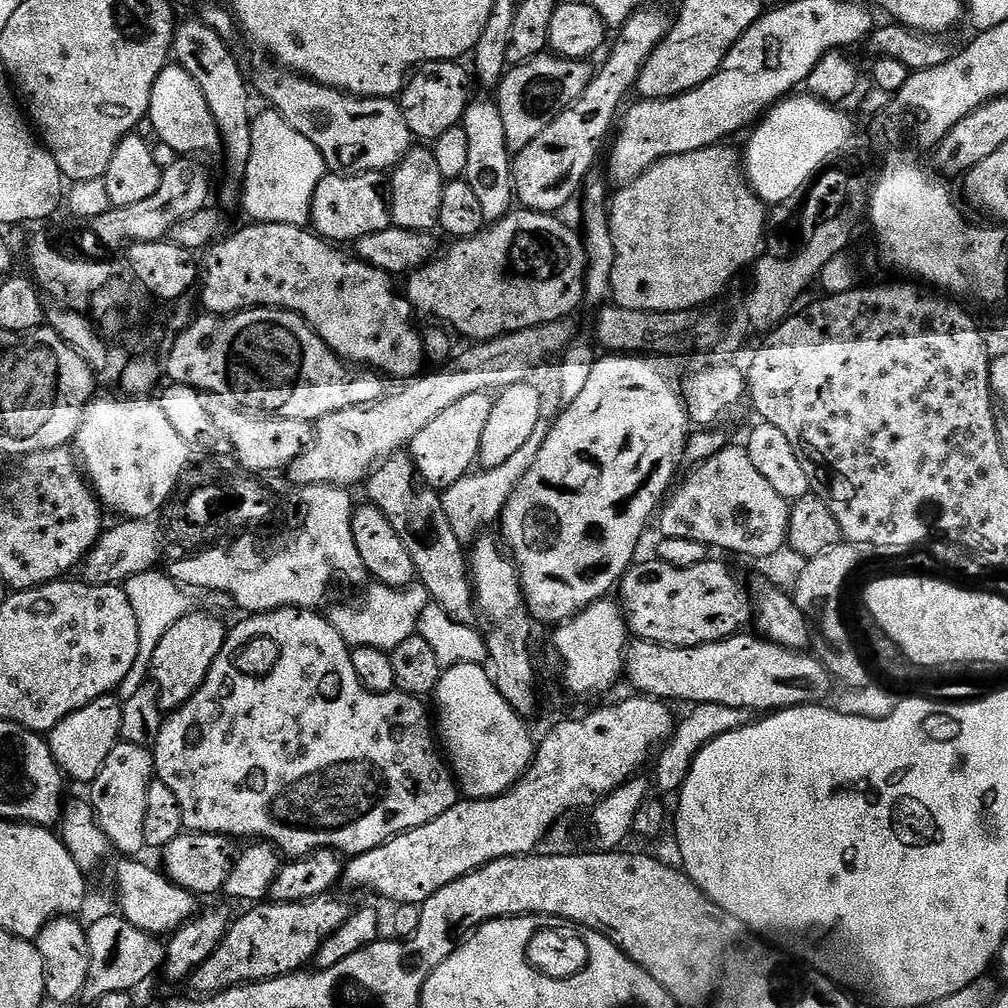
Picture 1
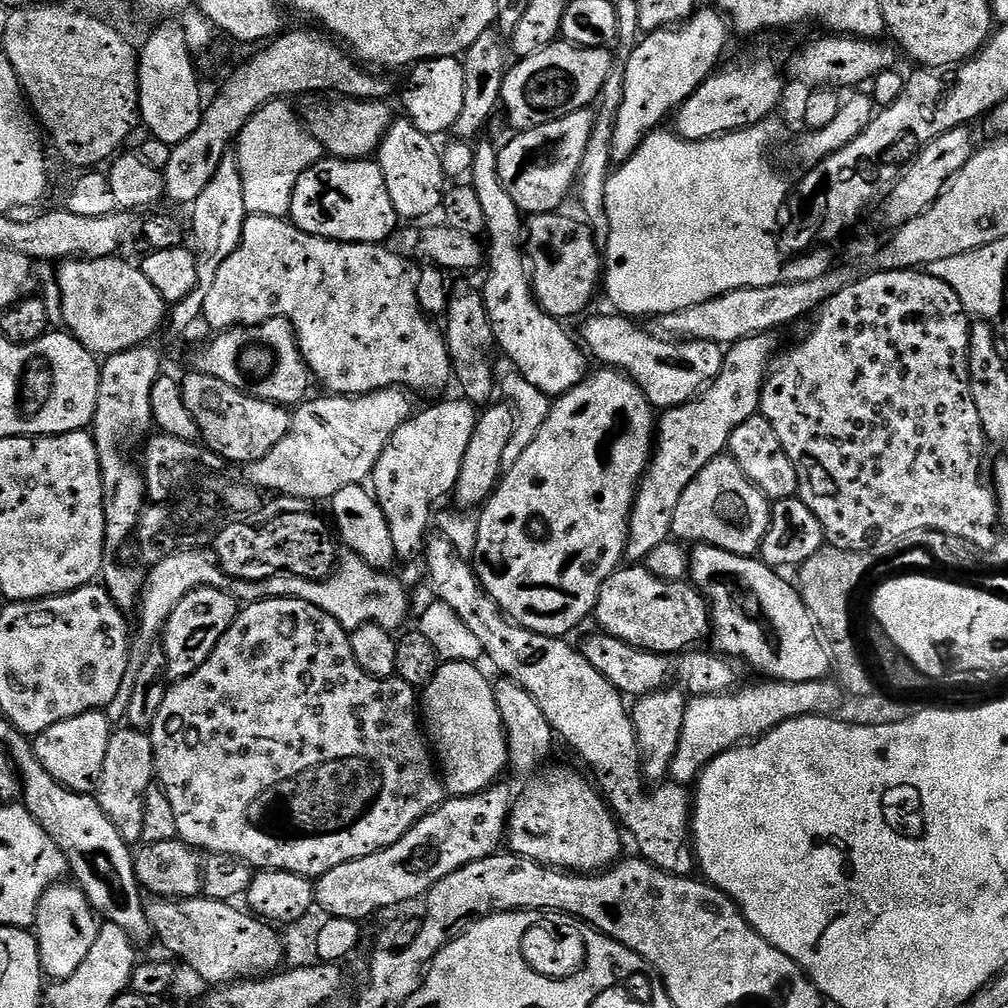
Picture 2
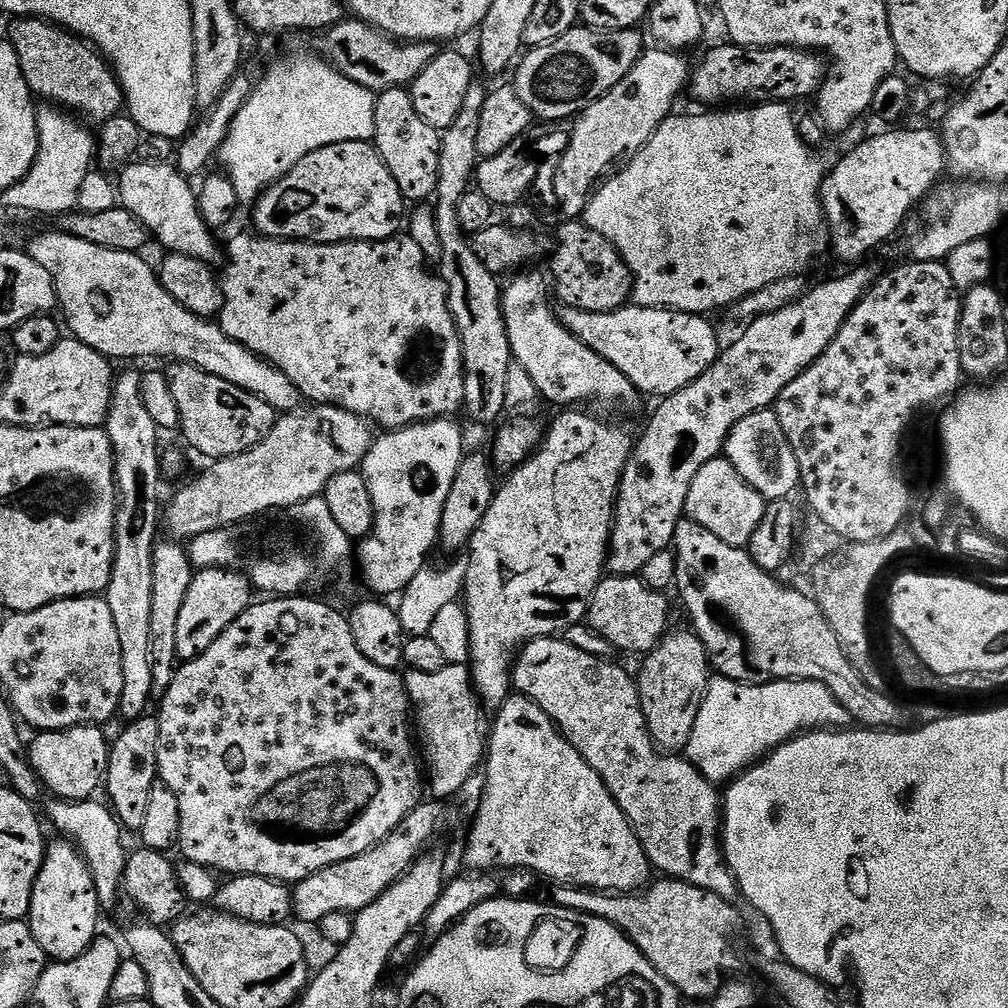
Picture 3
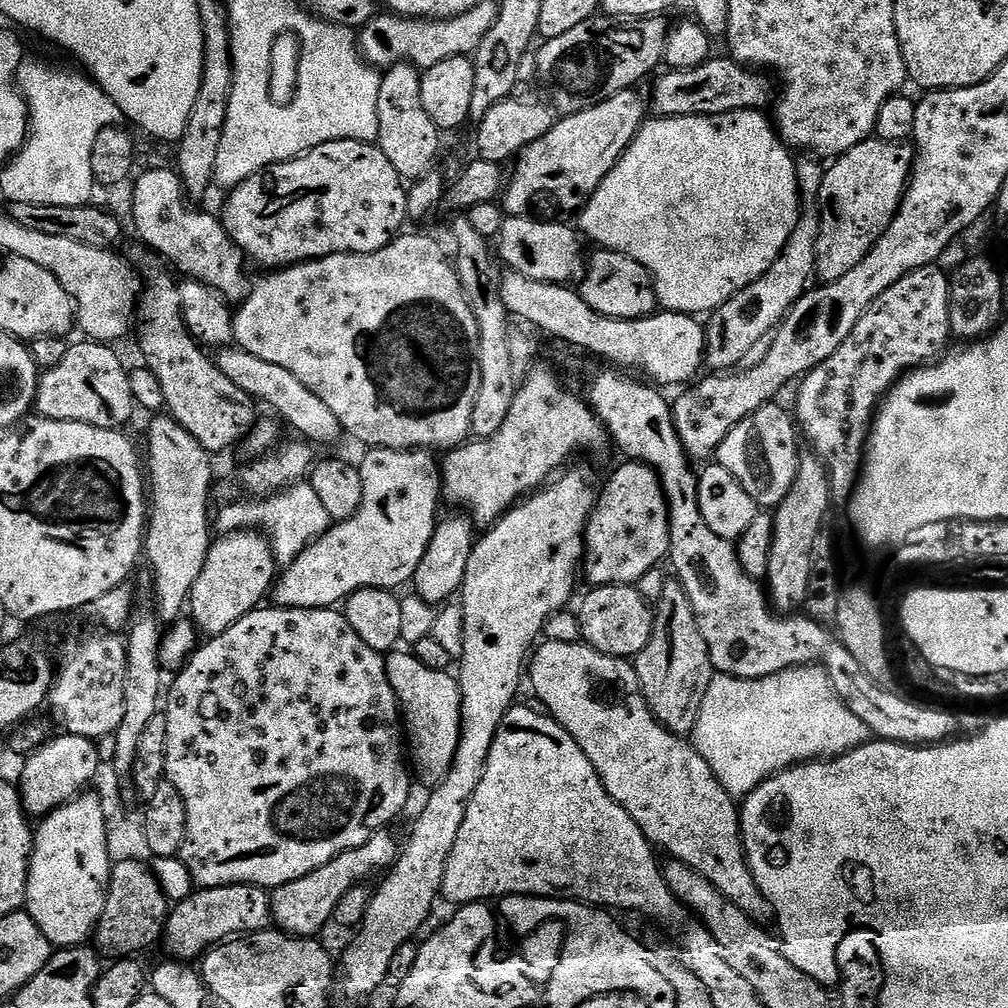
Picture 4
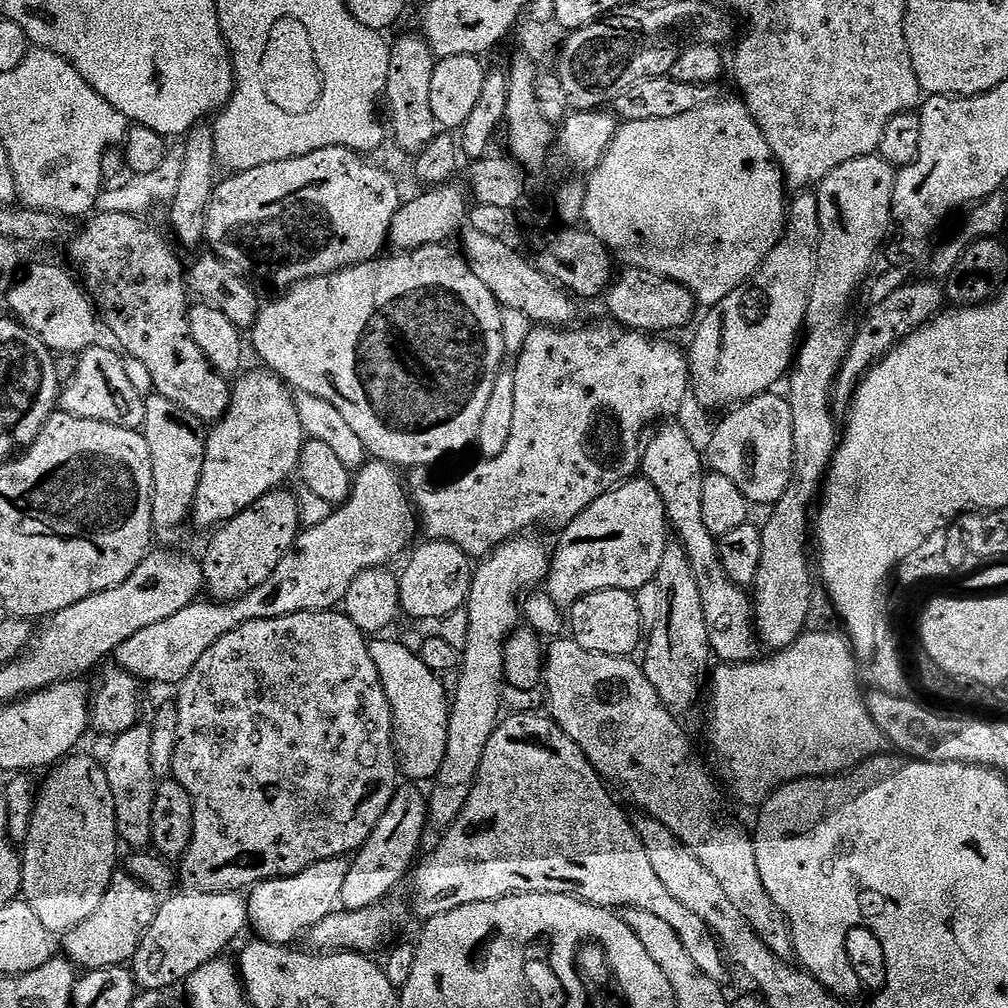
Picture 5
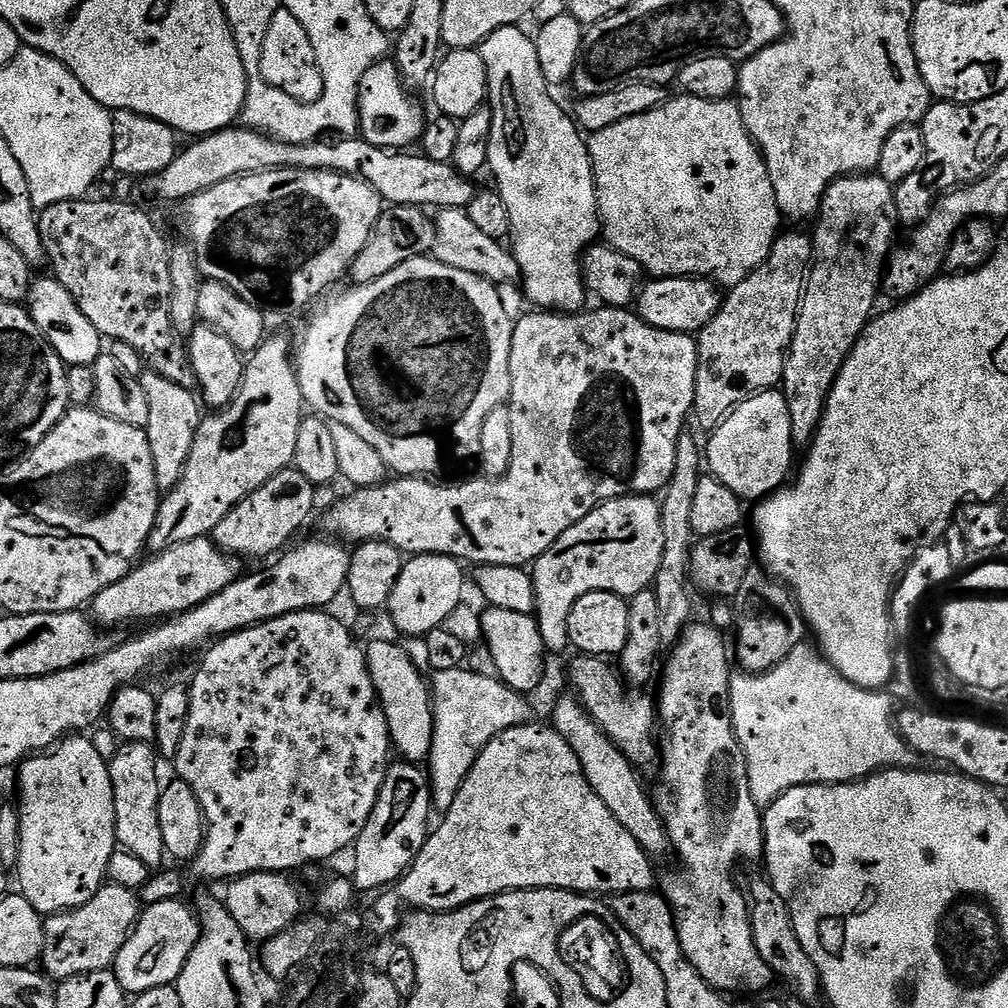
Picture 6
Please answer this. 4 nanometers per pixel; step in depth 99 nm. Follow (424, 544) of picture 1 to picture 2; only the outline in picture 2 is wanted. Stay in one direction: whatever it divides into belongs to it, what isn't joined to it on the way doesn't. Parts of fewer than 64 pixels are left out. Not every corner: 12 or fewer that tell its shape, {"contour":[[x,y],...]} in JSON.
{"contour":[[441,534],[435,599],[534,697],[637,850],[692,876],[693,797],[651,790],[625,697],[579,647],[509,622]]}

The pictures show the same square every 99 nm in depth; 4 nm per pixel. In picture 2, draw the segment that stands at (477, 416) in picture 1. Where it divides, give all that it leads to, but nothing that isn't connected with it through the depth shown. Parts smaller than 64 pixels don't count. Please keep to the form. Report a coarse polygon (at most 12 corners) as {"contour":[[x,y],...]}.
{"contour":[[478,415],[409,416],[370,477],[400,558],[425,547]]}

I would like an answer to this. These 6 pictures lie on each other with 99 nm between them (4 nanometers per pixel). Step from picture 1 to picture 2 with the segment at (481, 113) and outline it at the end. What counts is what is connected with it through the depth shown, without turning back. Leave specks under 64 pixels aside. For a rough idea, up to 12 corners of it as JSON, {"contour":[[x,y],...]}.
{"contour":[[497,145],[470,183],[492,239],[482,287],[495,347],[549,398],[584,381],[586,352],[532,291],[526,226]]}

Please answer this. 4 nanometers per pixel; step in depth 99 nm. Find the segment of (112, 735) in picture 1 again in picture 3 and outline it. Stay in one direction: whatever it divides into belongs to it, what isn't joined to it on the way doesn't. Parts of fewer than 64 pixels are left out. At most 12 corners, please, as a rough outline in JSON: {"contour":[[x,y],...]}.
{"contour":[[95,724],[40,732],[28,763],[58,800],[90,800],[108,774]]}

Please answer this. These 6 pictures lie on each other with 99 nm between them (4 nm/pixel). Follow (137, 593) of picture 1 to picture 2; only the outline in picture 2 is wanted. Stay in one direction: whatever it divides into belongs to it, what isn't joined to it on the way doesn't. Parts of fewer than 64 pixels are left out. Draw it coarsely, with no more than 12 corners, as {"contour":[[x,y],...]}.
{"contour":[[203,547],[167,553],[147,569],[117,697],[104,709],[127,721],[138,670],[174,606],[199,588],[224,588]]}

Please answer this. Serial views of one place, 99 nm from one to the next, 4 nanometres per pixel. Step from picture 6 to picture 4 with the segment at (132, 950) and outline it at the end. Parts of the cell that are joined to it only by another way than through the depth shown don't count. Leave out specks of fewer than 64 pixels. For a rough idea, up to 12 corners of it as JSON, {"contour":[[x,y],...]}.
{"contour":[[256,884],[193,891],[168,913],[181,962],[273,927]]}

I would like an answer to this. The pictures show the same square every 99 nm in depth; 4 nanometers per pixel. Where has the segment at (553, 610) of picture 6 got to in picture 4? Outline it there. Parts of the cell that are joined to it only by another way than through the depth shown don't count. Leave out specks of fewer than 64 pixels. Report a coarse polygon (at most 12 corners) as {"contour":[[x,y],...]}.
{"contour":[[624,462],[584,532],[583,579],[635,585],[665,563],[668,504]]}

